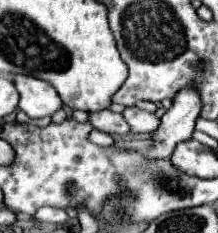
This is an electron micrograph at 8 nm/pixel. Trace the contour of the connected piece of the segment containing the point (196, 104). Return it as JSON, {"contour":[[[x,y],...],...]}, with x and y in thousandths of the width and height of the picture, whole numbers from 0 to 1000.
{"contour":[[[890,369],[835,378],[798,412],[789,455],[743,498],[734,549],[697,575],[716,627],[661,652],[670,678],[771,678],[789,670],[817,609],[881,592],[890,532],[927,472],[927,429],[908,412],[917,403],[908,386],[890,386]]]}

